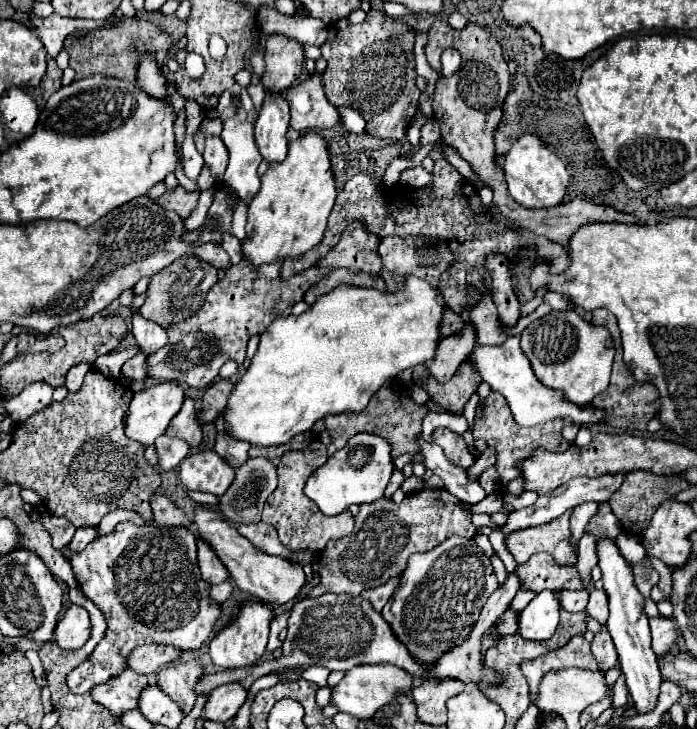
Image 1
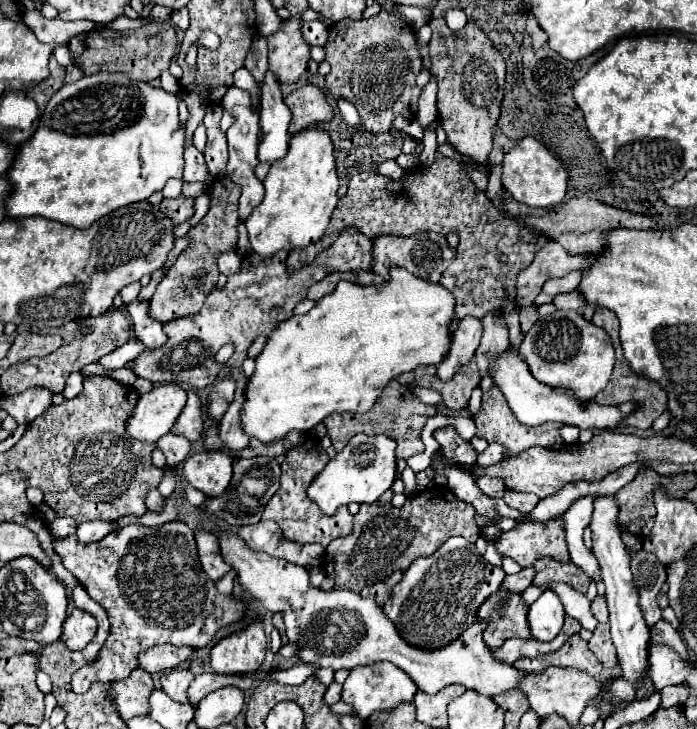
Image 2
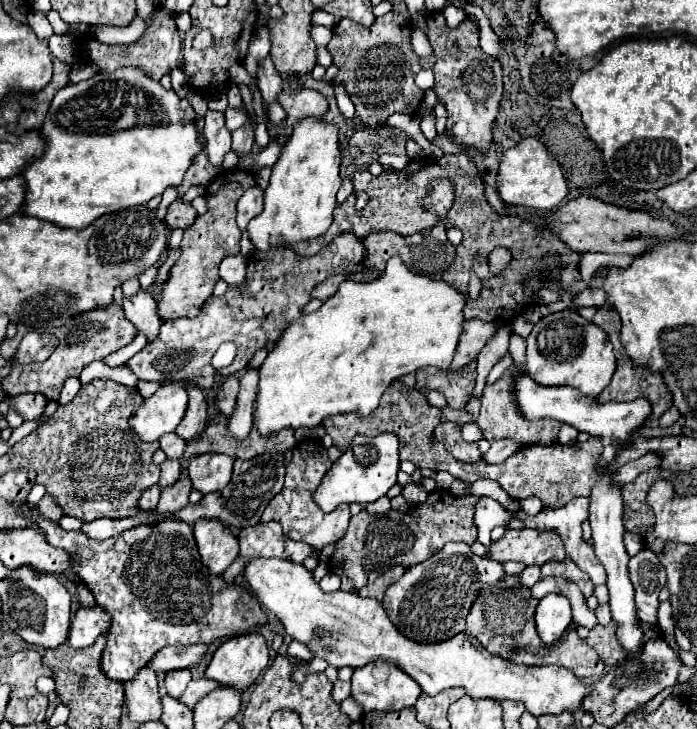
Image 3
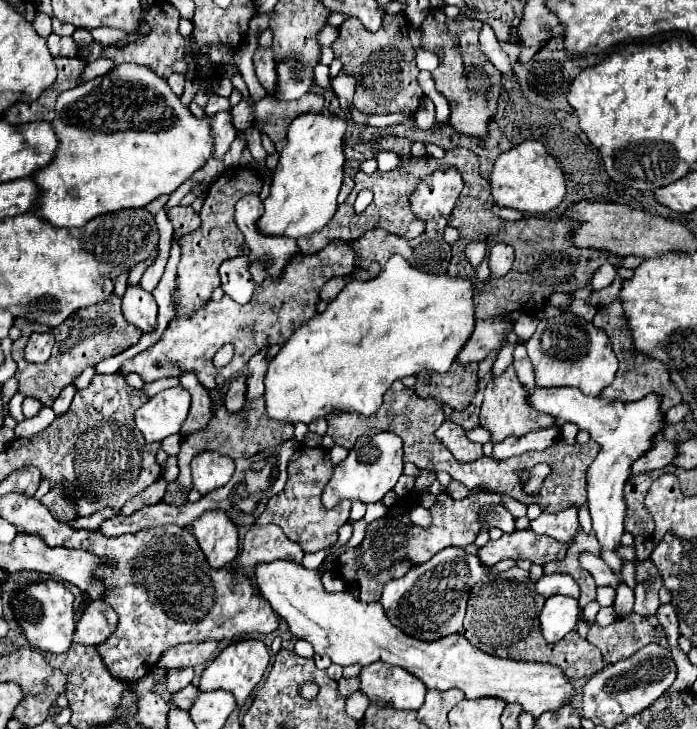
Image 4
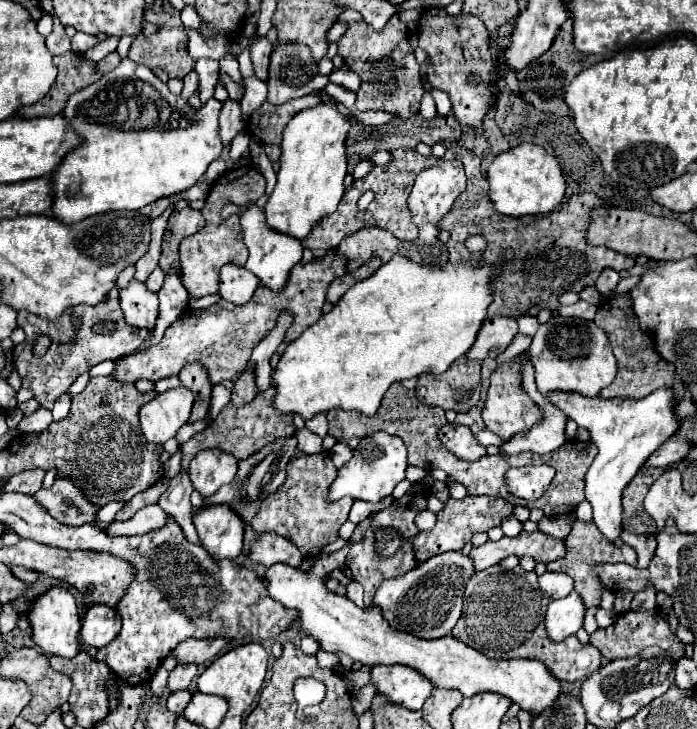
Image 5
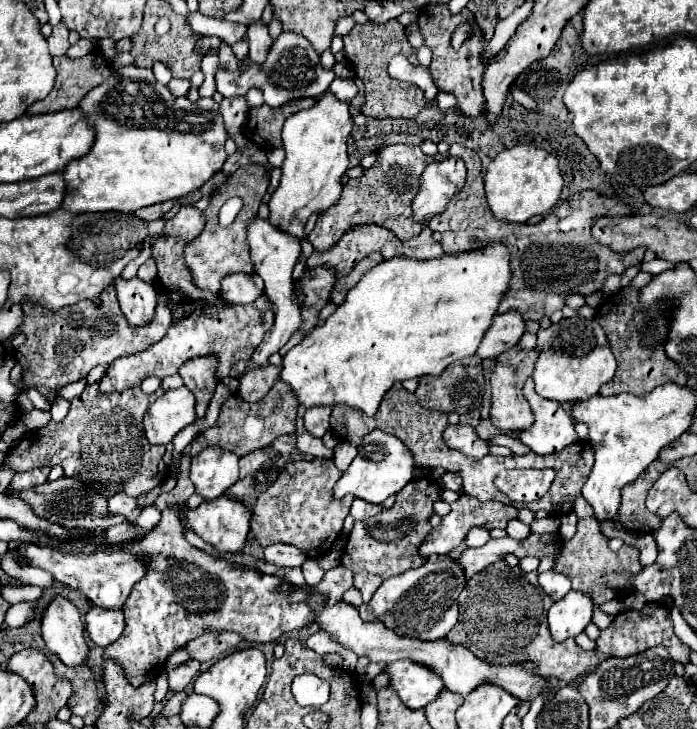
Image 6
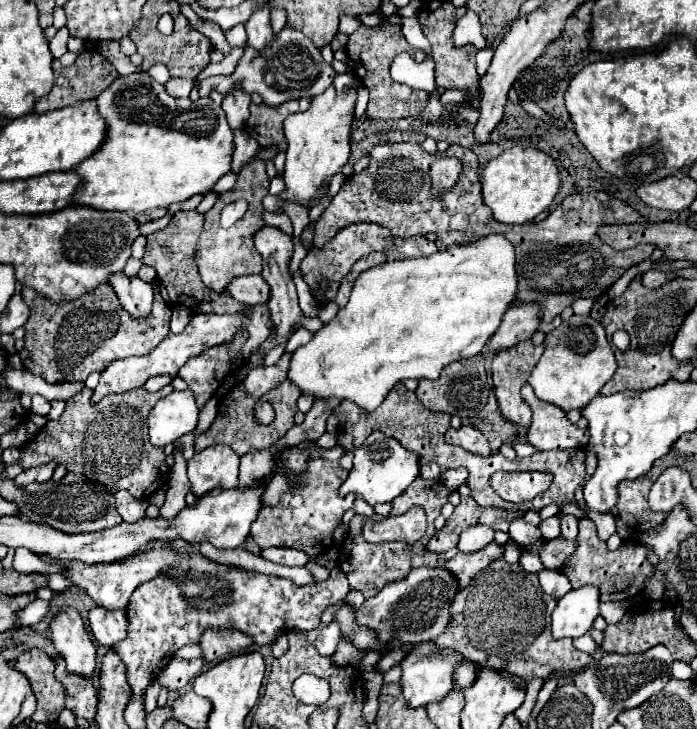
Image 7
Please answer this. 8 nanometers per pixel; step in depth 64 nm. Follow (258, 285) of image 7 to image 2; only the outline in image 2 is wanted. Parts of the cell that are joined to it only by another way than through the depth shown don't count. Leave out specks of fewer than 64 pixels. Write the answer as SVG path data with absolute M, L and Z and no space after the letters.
M222 252L220 256L218 256L218 270L222 272L222 274L234 274L234 272L238 272L238 268L240 268L240 256L238 254L234 254L234 252Z

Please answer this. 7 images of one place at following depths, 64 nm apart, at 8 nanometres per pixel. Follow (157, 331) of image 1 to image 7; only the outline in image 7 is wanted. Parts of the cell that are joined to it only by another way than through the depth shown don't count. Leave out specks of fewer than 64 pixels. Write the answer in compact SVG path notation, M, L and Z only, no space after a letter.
M116 272L116 276L110 276L110 286L116 290L122 308L132 318L140 320L152 312L152 302L154 302L152 284L140 280L138 276L128 278L124 276L124 272Z

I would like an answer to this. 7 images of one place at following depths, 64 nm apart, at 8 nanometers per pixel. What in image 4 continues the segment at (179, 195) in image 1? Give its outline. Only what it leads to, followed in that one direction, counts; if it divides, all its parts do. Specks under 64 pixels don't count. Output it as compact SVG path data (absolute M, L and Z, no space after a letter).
M174 206L168 212L168 220L174 226L174 236L184 236L186 232L192 232L200 226L200 218L198 212L194 212L192 206Z

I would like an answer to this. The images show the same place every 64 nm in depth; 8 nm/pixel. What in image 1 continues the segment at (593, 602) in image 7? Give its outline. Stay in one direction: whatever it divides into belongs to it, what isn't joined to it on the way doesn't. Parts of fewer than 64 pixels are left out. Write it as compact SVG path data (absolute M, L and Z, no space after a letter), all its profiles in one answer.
M542 590L518 614L518 634L526 640L548 640L558 624L558 598L550 590Z

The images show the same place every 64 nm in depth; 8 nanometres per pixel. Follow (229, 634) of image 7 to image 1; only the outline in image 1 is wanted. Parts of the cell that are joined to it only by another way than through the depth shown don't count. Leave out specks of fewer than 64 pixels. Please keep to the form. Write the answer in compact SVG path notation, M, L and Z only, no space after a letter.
M146 644L134 648L126 658L126 668L134 670L138 674L154 674L160 668L164 668L168 662L176 660L180 656L178 648L172 646L160 646L160 644Z

